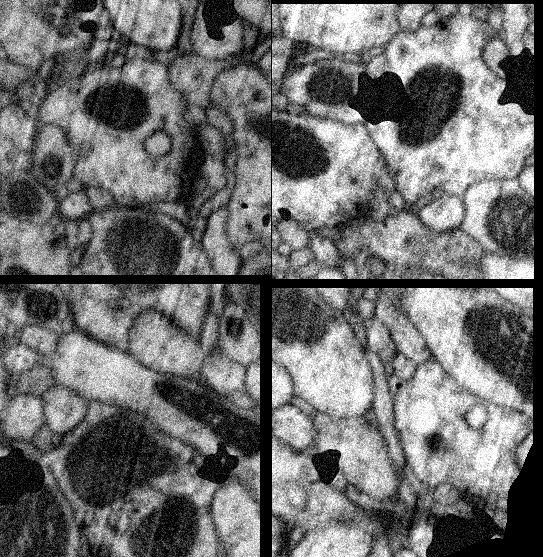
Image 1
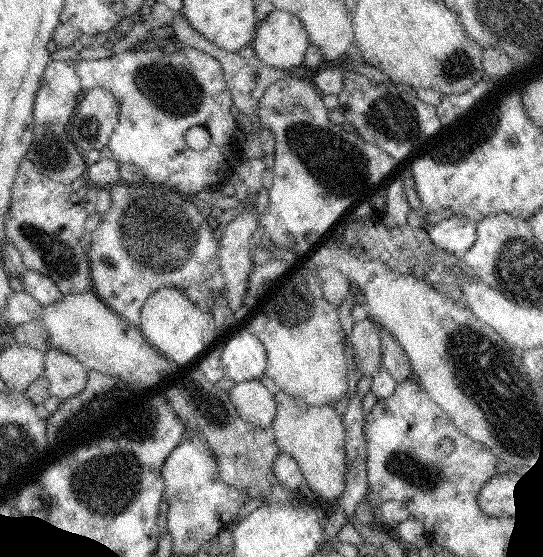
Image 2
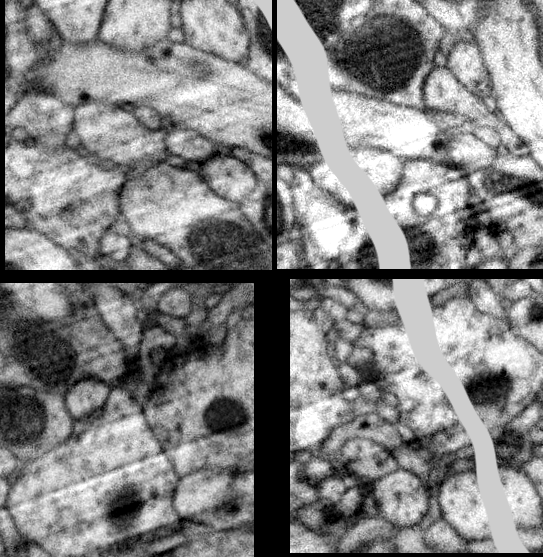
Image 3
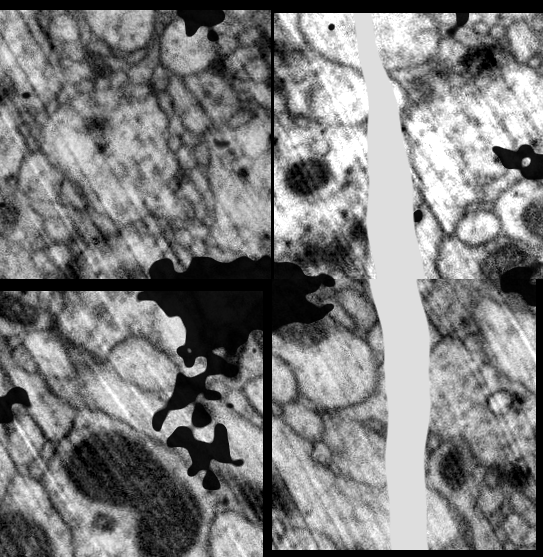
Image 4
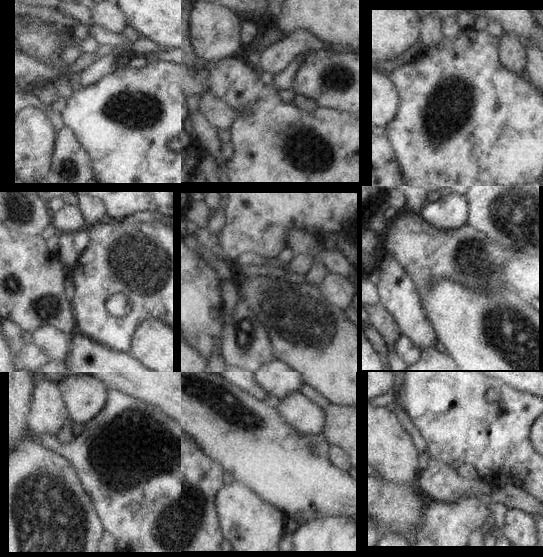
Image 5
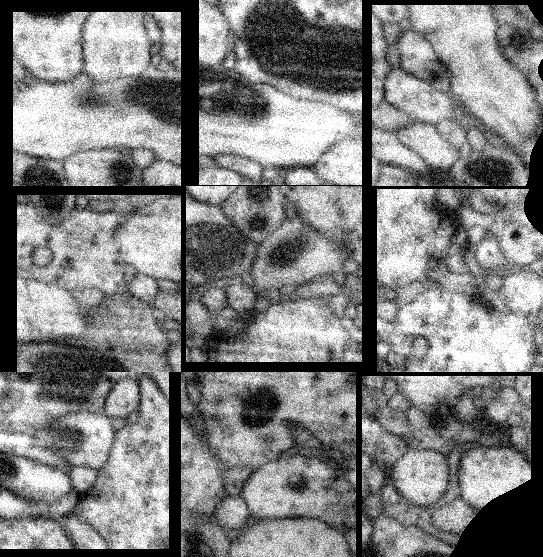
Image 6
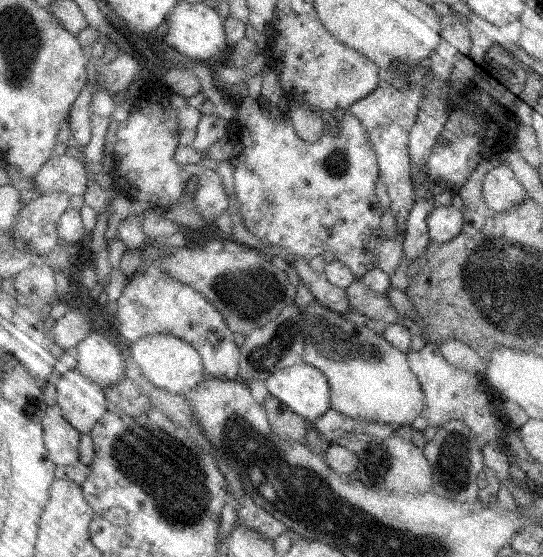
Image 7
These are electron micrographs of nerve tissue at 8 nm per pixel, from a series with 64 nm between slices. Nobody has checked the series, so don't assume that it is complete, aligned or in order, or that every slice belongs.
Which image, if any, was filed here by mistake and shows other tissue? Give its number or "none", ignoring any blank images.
none

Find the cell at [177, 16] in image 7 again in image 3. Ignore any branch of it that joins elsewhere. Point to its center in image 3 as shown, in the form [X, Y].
[401, 499]

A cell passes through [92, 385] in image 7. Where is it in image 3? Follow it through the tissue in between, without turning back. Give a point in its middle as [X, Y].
[440, 91]

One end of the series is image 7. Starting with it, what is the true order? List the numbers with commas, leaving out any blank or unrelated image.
7, 6, 4, 3, 5, 1, 2

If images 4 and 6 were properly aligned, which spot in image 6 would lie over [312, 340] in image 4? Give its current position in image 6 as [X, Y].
[190, 235]

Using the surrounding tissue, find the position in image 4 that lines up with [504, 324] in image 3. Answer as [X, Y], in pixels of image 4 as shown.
[65, 182]

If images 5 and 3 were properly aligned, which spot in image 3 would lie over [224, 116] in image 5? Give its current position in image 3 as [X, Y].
[360, 421]

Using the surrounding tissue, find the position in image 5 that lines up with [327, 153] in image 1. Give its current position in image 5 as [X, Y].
[333, 146]

